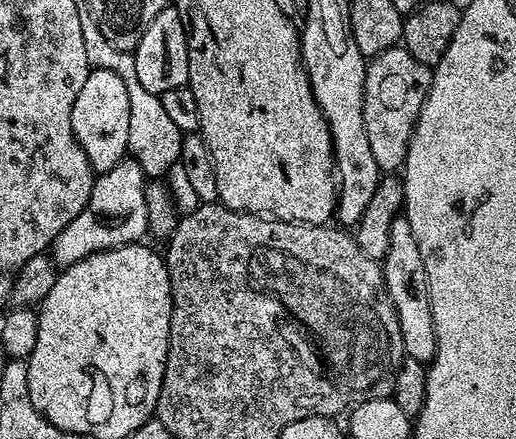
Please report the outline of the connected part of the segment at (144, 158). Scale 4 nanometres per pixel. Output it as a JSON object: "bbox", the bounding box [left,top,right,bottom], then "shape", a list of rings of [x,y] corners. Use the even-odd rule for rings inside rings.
{"bbox":[82,19,184,179],"shape":[[[84,19],[82,23],[82,41],[85,44],[86,57],[89,66],[94,69],[110,69],[117,72],[126,85],[130,100],[130,128],[128,138],[128,152],[131,158],[143,169],[145,176],[158,179],[167,174],[173,164],[179,162],[181,153],[181,141],[184,133],[174,125],[166,114],[159,96],[150,93],[139,84],[138,73],[135,72],[134,53],[120,51],[106,40],[101,30],[91,19]]]}

